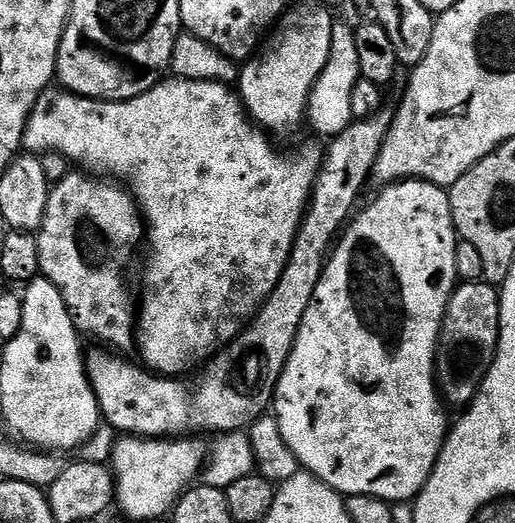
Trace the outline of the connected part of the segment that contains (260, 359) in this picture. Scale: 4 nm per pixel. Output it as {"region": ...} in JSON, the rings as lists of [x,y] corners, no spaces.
{"region":[[[387,111],[356,120],[340,137],[328,144],[331,146],[326,146],[323,164],[319,166],[315,188],[311,191],[307,212],[299,226],[299,234],[295,236],[285,271],[250,326],[248,385],[243,390],[235,389],[233,378],[219,373],[216,377],[201,378],[199,386],[191,393],[189,386],[182,385],[182,380],[156,375],[138,364],[126,365],[118,361],[123,359],[106,348],[91,347],[95,349],[86,350],[87,377],[91,381],[91,389],[97,395],[102,420],[116,434],[144,439],[183,439],[188,435],[203,435],[199,433],[238,433],[246,430],[272,408],[275,388],[291,354],[299,324],[328,264],[327,252],[334,241],[336,244],[349,218],[356,212],[355,204],[367,180],[372,180],[377,155],[391,129],[392,120],[392,114]]]}

